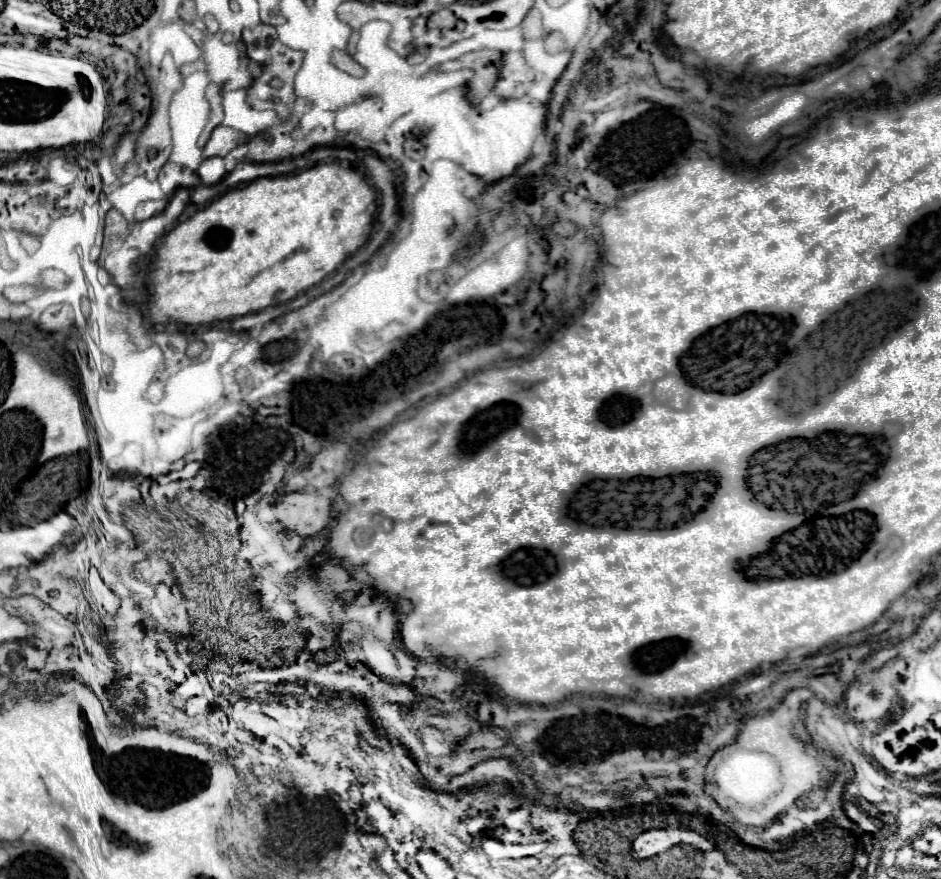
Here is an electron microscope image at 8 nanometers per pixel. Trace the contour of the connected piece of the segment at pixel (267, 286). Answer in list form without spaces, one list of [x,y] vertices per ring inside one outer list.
[[[325,162],[325,164],[315,164],[309,170],[303,170],[299,174],[293,176],[275,176],[275,178],[259,178],[255,182],[251,182],[245,188],[239,190],[231,190],[225,196],[213,200],[209,204],[209,208],[199,210],[189,220],[180,221],[174,228],[165,234],[163,244],[157,250],[157,258],[153,260],[153,280],[155,280],[155,290],[157,294],[151,296],[149,300],[149,320],[153,324],[165,324],[169,320],[181,322],[181,324],[211,324],[213,320],[225,320],[225,318],[239,318],[245,316],[249,312],[257,312],[263,310],[267,306],[275,306],[279,302],[287,302],[291,298],[295,298],[299,292],[319,284],[325,276],[329,276],[349,254],[353,254],[363,240],[367,238],[367,234],[373,228],[373,220],[377,214],[377,194],[375,190],[367,184],[365,176],[353,168],[353,166],[343,166],[341,162]]]

